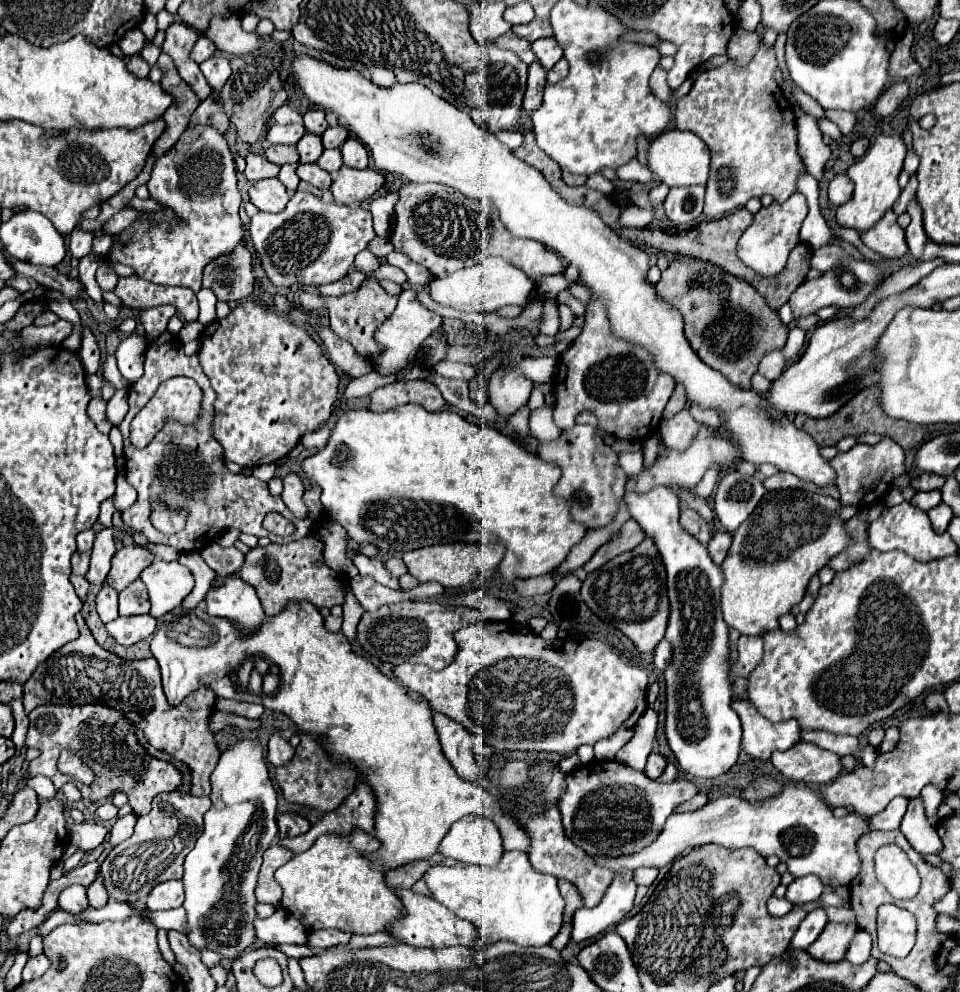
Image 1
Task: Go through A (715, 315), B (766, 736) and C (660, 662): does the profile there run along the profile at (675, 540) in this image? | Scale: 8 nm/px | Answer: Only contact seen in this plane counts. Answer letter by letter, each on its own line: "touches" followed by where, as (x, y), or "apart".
A: apart
B: touches (739, 720)
C: touches (671, 653)

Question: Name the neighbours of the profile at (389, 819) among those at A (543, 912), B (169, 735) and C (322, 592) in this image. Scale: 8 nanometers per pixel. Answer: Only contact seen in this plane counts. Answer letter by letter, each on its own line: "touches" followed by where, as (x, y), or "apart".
A: touches (515, 850)
B: touches (187, 695)
C: touches (295, 600)

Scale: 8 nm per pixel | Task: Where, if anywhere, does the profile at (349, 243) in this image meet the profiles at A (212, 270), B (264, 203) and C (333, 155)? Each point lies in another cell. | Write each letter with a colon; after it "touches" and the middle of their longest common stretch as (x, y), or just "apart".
A: touches (250, 244)
B: touches (276, 212)
C: apart

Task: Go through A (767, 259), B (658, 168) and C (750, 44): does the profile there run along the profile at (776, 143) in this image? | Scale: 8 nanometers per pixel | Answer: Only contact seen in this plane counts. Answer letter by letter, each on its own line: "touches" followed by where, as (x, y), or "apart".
A: touches (779, 202)
B: touches (704, 143)
C: touches (748, 60)

